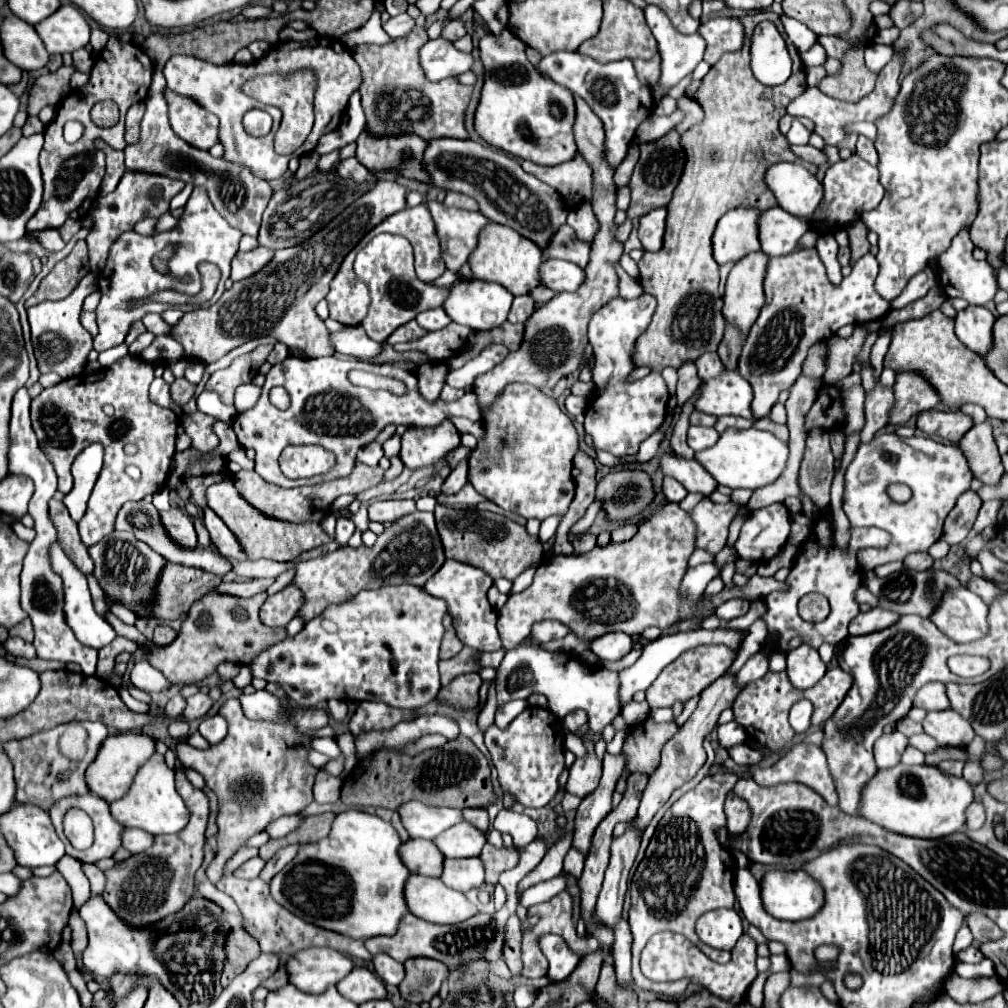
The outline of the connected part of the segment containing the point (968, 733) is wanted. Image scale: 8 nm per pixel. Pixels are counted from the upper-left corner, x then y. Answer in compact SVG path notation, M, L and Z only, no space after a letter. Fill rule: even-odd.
M951 708L939 712L927 712L923 728L929 736L933 736L939 742L939 746L965 748L975 736L971 724Z

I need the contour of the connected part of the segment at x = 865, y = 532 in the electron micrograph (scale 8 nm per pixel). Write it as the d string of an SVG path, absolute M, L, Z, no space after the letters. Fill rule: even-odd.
M819 516L813 522L813 534L811 538L801 546L801 552L791 568L791 574L787 576L787 584L789 590L787 592L777 592L777 594L769 594L763 598L767 612L761 616L761 620L767 624L767 634L773 636L773 640L769 640L763 646L763 654L769 658L775 650L787 654L789 650L801 646L801 644L809 644L813 648L819 648L821 644L841 644L849 632L847 632L847 624L859 614L859 604L855 602L853 594L855 590L861 586L861 568L857 564L857 550L865 548L865 546L889 546L891 544L891 534L887 534L881 528L851 528L851 542L849 542L849 552L841 552L837 550L835 542L833 542L833 524L827 516ZM809 592L819 592L823 594L829 604L831 604L831 612L829 616L819 622L803 622L801 616L797 614L797 602L803 594Z

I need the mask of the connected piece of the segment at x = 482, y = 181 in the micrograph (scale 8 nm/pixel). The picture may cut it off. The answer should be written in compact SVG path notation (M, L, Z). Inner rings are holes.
M437 138L429 142L425 150L425 166L433 178L433 184L443 190L455 190L477 200L479 212L485 214L491 222L509 226L521 236L535 242L541 250L547 250L555 230L565 224L569 208L563 202L561 194L527 174L519 160L507 156L507 152L485 146L473 140L455 140L455 138Z

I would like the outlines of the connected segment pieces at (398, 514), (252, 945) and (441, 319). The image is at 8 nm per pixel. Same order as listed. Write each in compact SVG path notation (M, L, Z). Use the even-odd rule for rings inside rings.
M375 500L369 504L369 520L387 522L399 520L415 512L415 500Z
M235 926L227 936L227 962L221 976L221 984L227 986L233 976L241 974L251 960L255 960L261 954L259 942L247 934L241 926Z
M433 308L433 310L425 310L421 314L415 316L415 320L419 322L421 328L425 328L427 332L433 330L441 330L443 326L447 326L451 322L451 318L447 316L447 312L443 308Z

